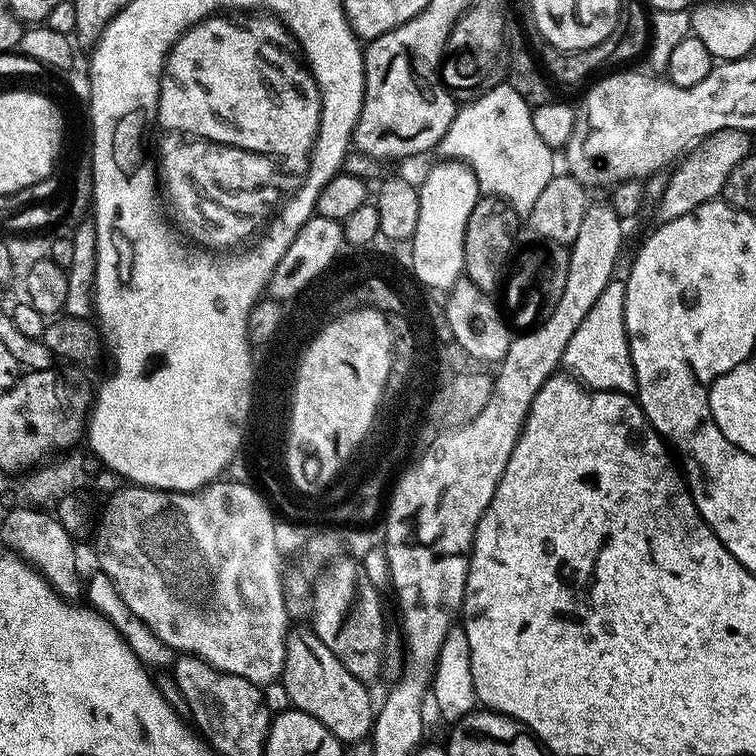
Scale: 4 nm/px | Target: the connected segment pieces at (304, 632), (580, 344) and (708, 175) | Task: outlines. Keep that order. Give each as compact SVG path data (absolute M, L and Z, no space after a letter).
M311 627L287 629L284 638L284 671L282 683L286 686L289 705L297 712L318 718L330 734L342 742L365 739L371 733L374 723L374 707L368 701L365 681L360 680L318 638Z
M611 282L594 302L581 325L574 330L573 337L565 348L563 363L569 364L573 368L571 371L589 389L635 393L636 375L628 349L628 331L624 328L623 283Z
M723 128L705 137L684 159L686 159L672 174L669 175L665 192L661 196L660 206L667 219L682 217L692 212L698 206L711 203L724 191L726 178L733 170L749 157L752 148L753 135L740 128Z

